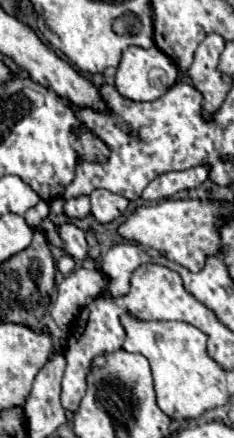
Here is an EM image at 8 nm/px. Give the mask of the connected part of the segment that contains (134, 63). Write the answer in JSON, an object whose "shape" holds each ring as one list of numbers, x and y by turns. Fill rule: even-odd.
{"shape":[[128,47,122,55,114,85,132,101,154,101,178,81,178,75,176,63,172,63,158,47],[152,69,160,69,160,87,150,81]]}

